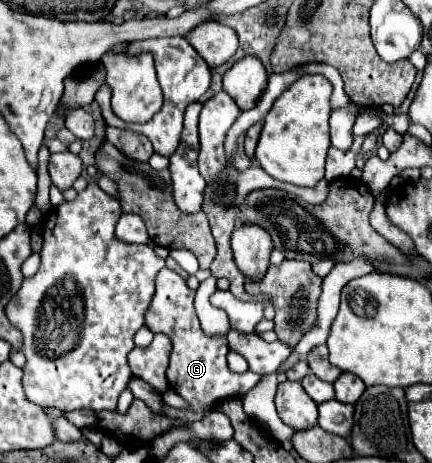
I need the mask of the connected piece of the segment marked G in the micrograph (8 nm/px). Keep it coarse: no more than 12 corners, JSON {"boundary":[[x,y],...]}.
{"boundary":[[162,269],[146,327],[172,341],[166,379],[192,413],[244,397],[260,375],[228,369],[194,291]]}

